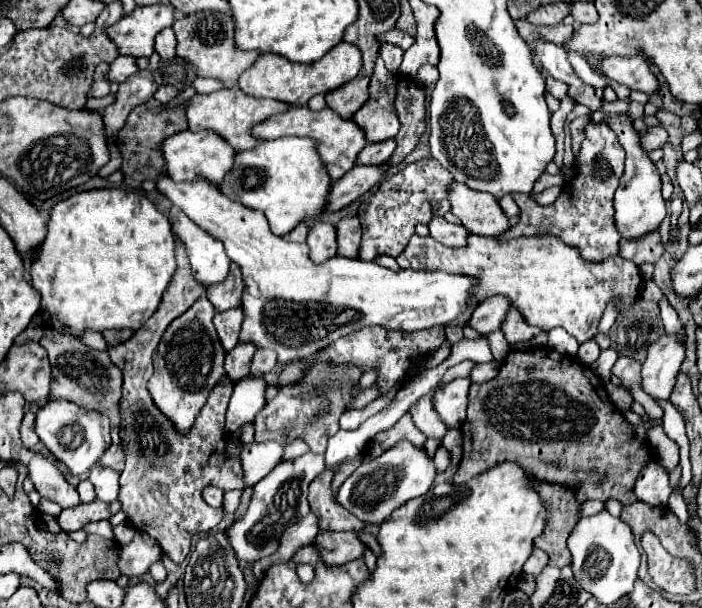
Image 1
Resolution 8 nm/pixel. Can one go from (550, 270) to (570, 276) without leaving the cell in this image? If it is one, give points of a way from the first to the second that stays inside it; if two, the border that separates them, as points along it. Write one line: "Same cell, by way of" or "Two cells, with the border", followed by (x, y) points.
Same cell, by way of (560, 277)

